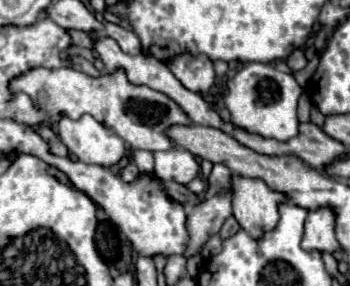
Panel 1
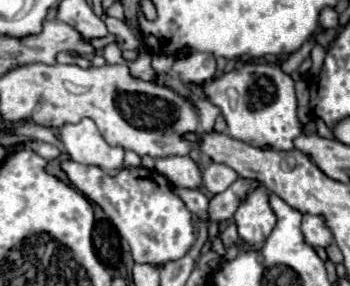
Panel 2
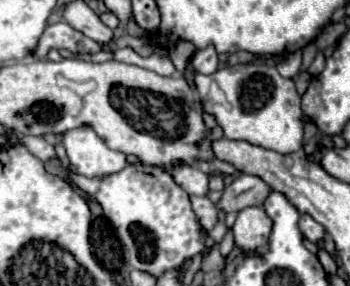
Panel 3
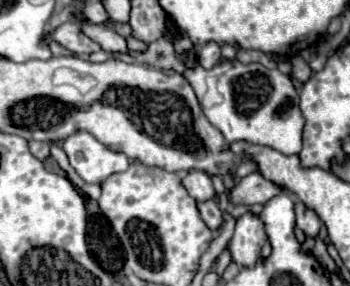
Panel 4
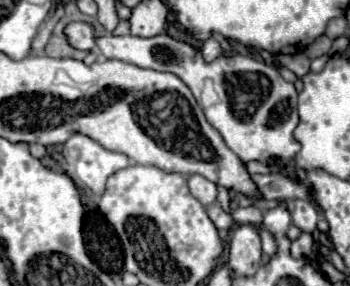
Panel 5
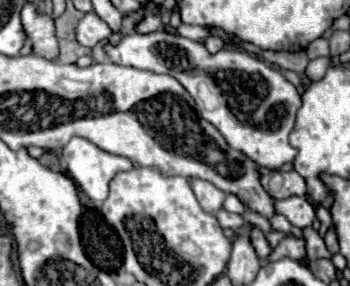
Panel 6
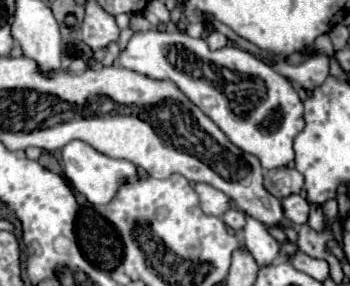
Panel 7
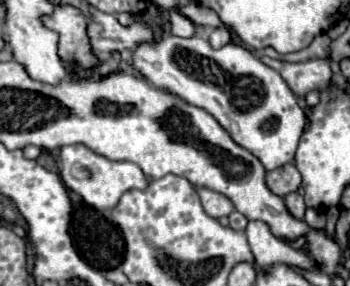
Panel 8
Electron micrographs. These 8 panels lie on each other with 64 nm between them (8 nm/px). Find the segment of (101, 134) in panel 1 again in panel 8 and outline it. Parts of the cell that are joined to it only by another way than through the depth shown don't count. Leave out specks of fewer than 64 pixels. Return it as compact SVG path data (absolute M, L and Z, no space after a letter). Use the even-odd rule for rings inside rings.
M72 144L72 146L64 146L60 150L60 176L64 180L64 184L74 190L76 194L80 194L84 198L86 204L94 206L96 210L108 210L114 208L120 200L120 196L126 190L132 188L144 188L144 184L148 184L146 176L140 172L140 168L132 162L114 162L108 160L96 152L92 152L90 148L86 148L84 144Z

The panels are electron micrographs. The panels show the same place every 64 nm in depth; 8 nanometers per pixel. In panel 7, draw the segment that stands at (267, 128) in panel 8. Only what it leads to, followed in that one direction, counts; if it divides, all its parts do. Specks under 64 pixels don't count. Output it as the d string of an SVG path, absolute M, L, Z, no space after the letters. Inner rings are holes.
M154 28L148 32L134 32L126 48L120 50L120 56L116 62L124 68L132 68L134 72L140 72L146 76L176 82L176 86L228 136L228 140L240 150L256 156L262 168L272 170L272 168L282 168L294 162L292 136L296 136L296 132L304 128L300 120L302 100L286 76L278 74L268 62L256 58L254 54L240 50L236 46L224 46L216 52L210 52L204 38L190 38L180 32L160 32Z

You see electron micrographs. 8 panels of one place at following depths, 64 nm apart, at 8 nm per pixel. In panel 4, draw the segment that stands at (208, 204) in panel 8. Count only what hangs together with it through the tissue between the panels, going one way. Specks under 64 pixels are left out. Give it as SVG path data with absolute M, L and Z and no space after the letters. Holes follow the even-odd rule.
M190 170L182 174L182 186L194 200L210 200L214 196L214 186L208 174L202 170Z

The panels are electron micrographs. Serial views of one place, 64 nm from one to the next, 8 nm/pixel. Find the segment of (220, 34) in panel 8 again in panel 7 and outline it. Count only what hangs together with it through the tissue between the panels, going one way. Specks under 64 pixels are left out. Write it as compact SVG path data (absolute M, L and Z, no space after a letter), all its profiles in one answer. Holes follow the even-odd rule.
M212 30L212 32L208 34L208 38L206 38L206 42L208 42L208 46L210 46L210 50L218 50L218 48L224 48L224 46L228 44L228 38L226 38L224 34L220 34L220 32L216 32L216 30Z

